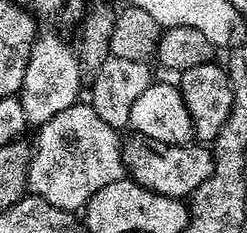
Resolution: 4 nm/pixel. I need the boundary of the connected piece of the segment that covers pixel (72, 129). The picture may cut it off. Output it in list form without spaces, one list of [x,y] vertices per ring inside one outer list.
[[[78,101],[70,109],[62,109],[62,113],[54,113],[50,121],[39,124],[36,143],[31,144],[32,156],[28,166],[28,191],[31,194],[50,201],[63,211],[79,212],[94,197],[98,189],[105,188],[112,181],[125,178],[126,158],[122,150],[121,132],[117,128],[106,125],[98,113],[94,113],[91,102]]]

